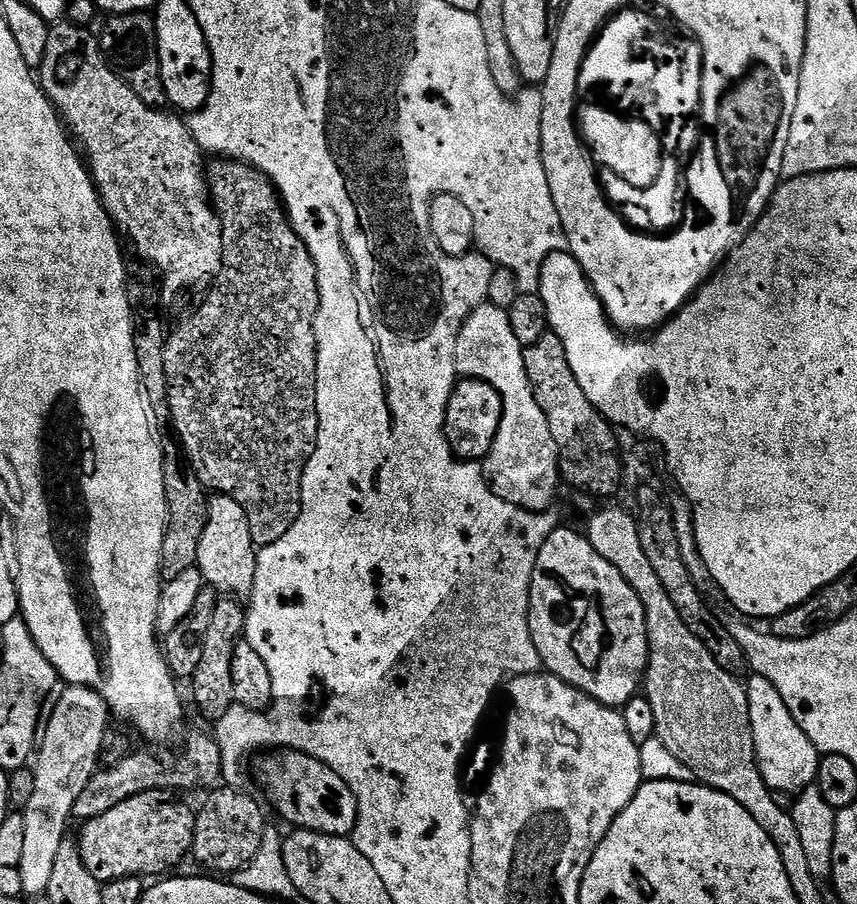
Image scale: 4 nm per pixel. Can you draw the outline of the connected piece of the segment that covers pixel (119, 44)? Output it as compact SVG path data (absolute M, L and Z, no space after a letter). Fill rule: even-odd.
M121 12L107 17L104 33L99 33L100 50L108 64L146 102L148 108L163 109L168 104L166 86L162 86L162 70L156 45L156 22L148 12Z

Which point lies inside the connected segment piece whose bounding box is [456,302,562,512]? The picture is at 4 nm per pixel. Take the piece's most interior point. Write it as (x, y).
(523, 466)

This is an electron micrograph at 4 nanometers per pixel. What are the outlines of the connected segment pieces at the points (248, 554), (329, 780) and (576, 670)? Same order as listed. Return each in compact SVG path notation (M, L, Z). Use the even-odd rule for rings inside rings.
M213 495L208 501L206 530L198 546L196 567L204 575L204 583L224 598L248 598L252 595L258 545L250 534L250 522L246 510L234 502L234 498Z
M289 747L268 750L255 761L254 776L255 779L256 776L260 779L277 814L286 823L293 824L293 829L345 838L355 833L360 817L358 802L350 786L346 786L346 782L342 782L342 778L338 778L338 774L334 774L334 770L330 770L330 766L326 766L318 758Z
M558 526L550 534L550 538L546 538L546 542L538 554L538 562L534 566L534 574L532 575L532 585L528 595L528 625L530 626L530 638L538 650L543 667L553 676L562 678L570 686L582 690L598 702L615 709L628 703L629 699L641 691L648 671L648 631L646 630L644 607L638 594L630 586L630 582L626 582L626 578L614 566L610 566L610 562L606 562L606 558L602 558L602 554L598 554L598 550L594 550L594 546L583 531L575 532L572 528Z

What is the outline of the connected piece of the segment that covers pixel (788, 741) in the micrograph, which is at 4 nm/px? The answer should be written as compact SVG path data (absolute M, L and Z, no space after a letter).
M752 674L747 677L746 687L756 761L766 786L777 794L799 794L804 789L813 787L820 775L821 752L814 746L814 742L810 742L802 726L798 726L794 714L790 714L790 706L786 706L786 702L782 702L782 694L774 690L774 682L767 680L763 674Z

